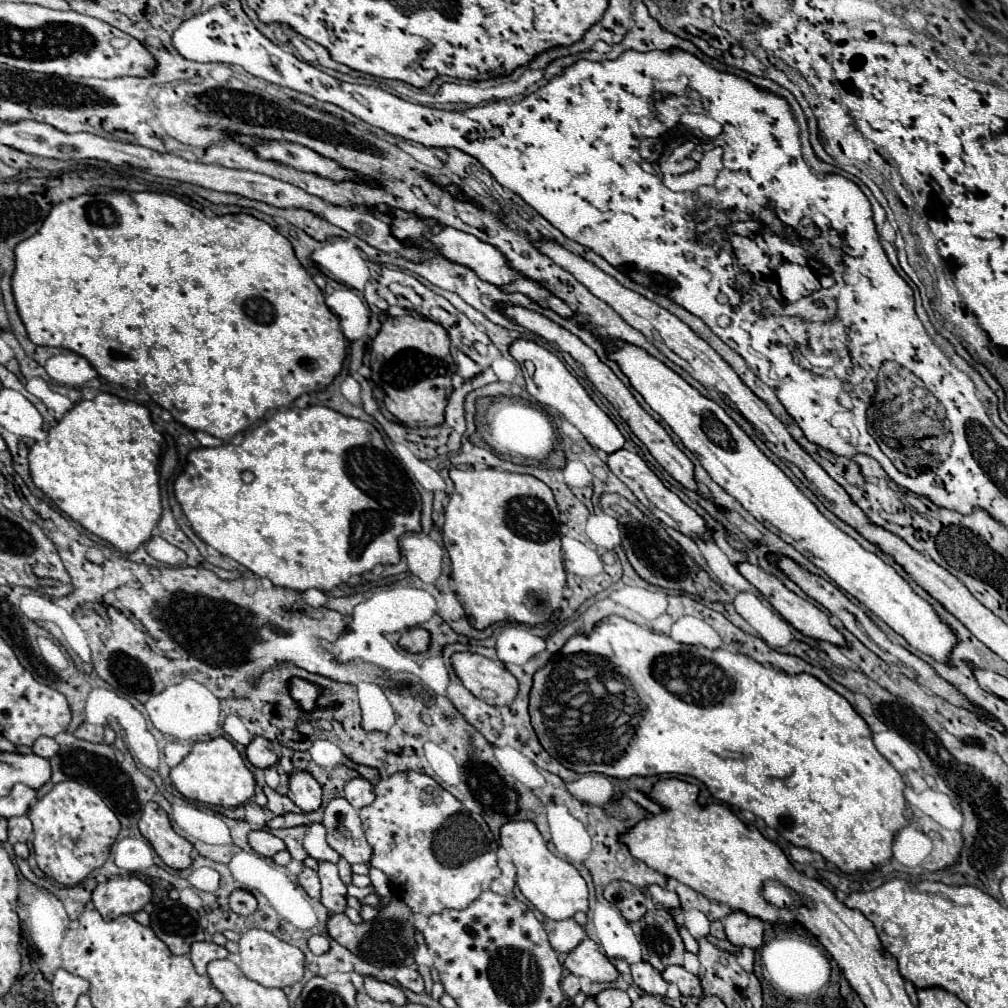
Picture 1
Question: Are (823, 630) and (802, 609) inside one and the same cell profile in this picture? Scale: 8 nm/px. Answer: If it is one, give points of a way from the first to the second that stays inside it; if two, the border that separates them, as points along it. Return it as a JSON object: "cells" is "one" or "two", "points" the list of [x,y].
{"cells":"one","points":[[810,618]]}

